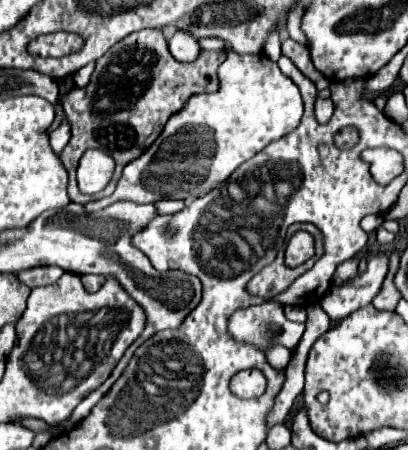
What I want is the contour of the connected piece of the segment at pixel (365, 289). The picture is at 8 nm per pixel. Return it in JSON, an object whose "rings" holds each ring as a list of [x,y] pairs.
{"rings":[[[378,252],[368,258],[368,268],[364,274],[350,280],[350,284],[332,286],[324,294],[320,306],[328,312],[330,320],[342,320],[352,312],[372,304],[372,298],[380,292],[382,282],[388,272],[388,252]]]}

